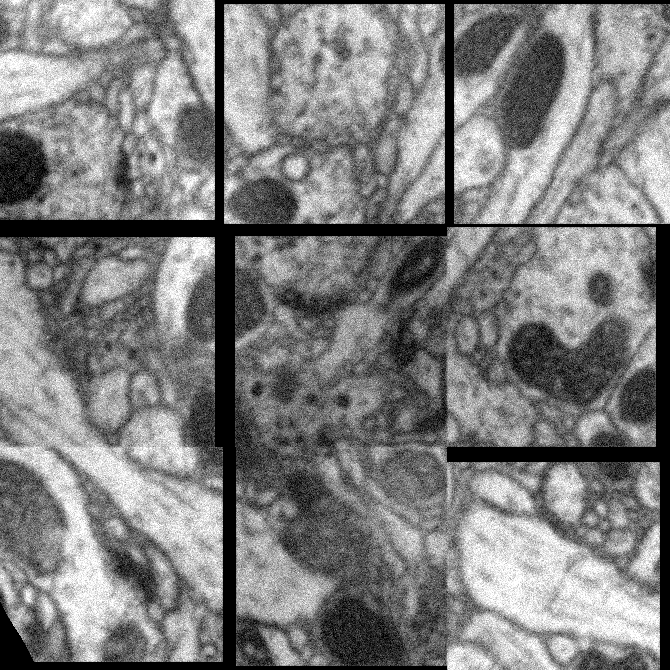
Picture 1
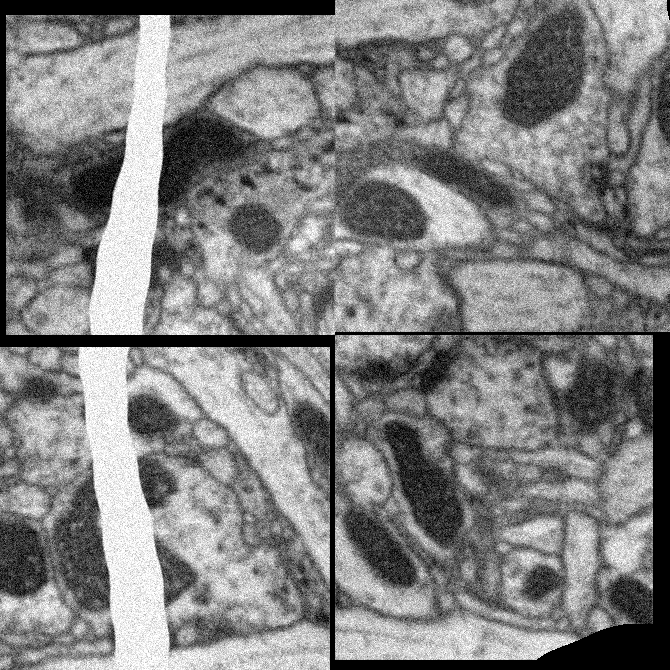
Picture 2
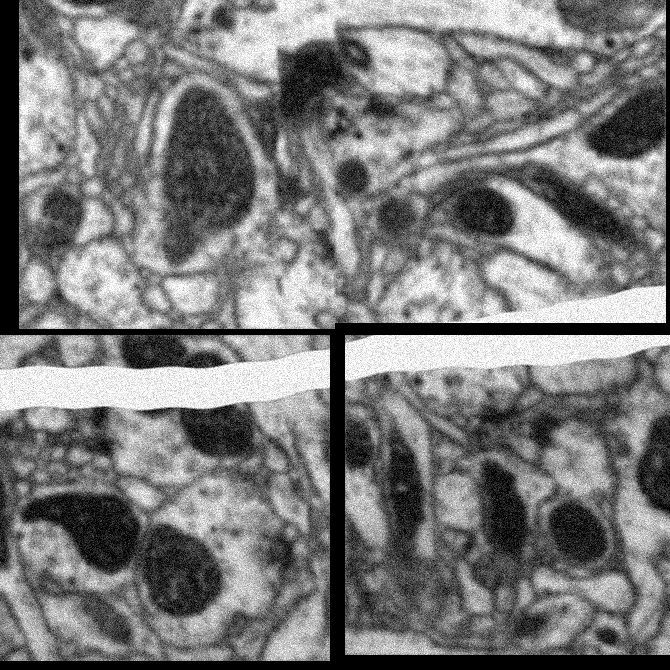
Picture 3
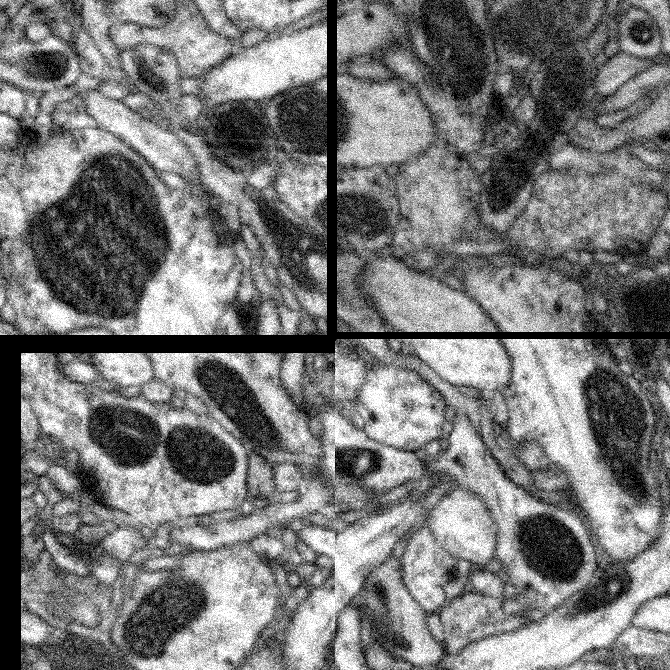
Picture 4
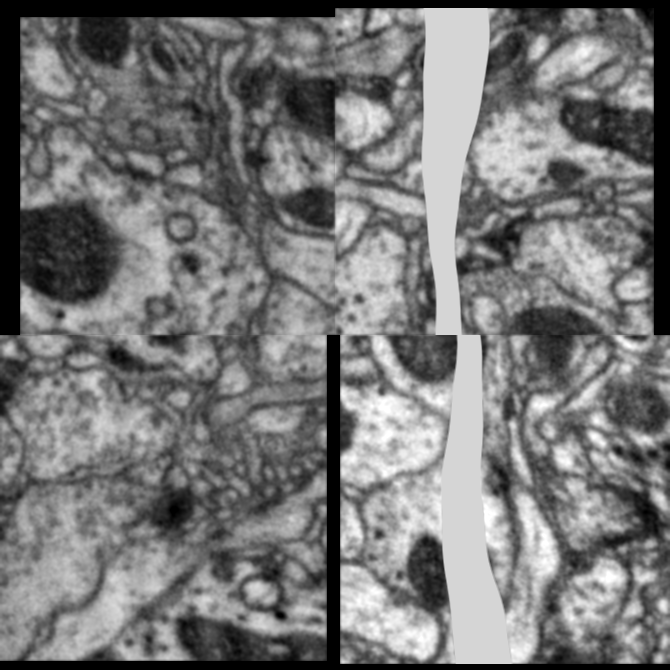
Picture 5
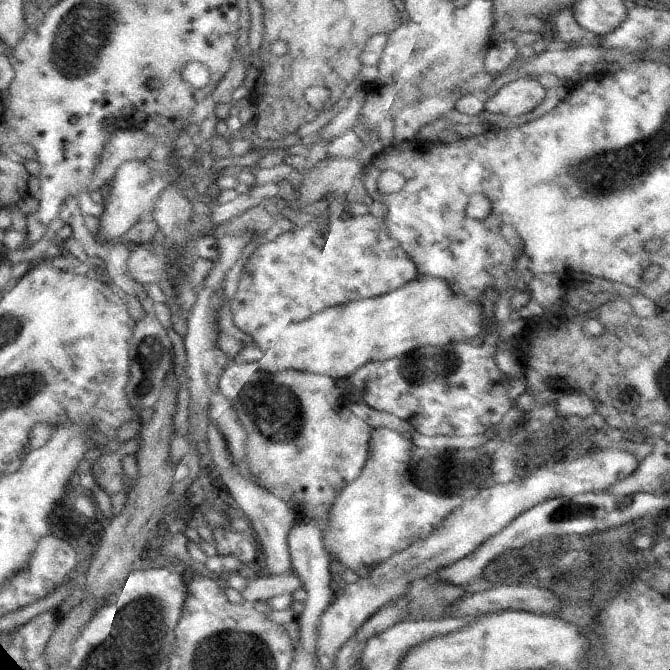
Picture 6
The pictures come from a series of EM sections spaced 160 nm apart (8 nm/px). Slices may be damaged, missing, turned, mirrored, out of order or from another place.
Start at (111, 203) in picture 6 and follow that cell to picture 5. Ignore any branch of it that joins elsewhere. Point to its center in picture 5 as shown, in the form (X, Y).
(346, 219)

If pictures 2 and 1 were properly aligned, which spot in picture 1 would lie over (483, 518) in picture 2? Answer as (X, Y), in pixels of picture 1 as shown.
(458, 16)

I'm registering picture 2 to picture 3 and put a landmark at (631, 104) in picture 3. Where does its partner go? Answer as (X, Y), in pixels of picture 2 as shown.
(514, 78)

